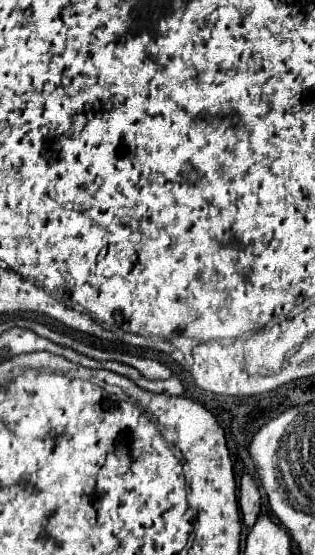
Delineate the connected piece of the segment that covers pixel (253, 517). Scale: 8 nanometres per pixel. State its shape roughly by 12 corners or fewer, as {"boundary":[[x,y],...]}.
{"boundary":[[247,473],[239,485],[243,523],[251,529],[261,513],[261,495]]}

